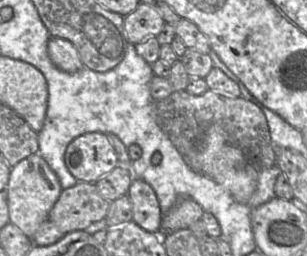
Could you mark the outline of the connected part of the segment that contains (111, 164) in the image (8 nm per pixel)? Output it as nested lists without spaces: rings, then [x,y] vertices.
[[[89,132],[69,143],[64,162],[78,182],[95,183],[118,165],[118,158],[106,134]]]

